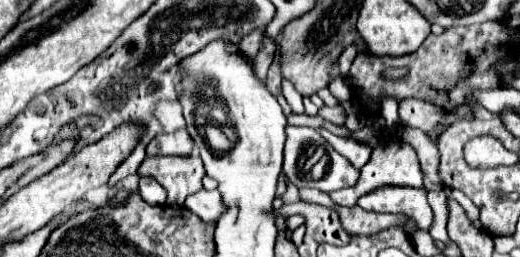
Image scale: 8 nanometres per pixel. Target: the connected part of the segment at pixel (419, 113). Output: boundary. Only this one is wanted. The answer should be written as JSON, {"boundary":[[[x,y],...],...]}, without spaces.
{"boundary":[[[416,98],[402,100],[398,108],[400,122],[410,128],[420,128],[422,132],[426,132],[432,138],[434,144],[440,138],[440,134],[444,132],[442,128],[444,114],[446,112],[440,106],[432,104],[430,100],[416,100]]]}

